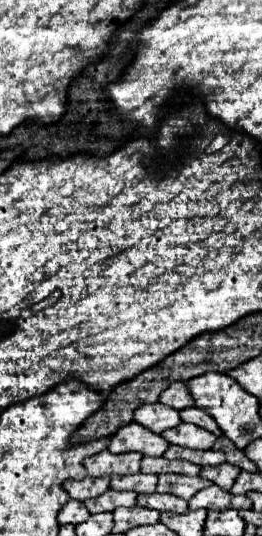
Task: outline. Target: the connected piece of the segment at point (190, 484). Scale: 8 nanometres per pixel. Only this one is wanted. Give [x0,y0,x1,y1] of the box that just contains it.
[157,474,211,500]

